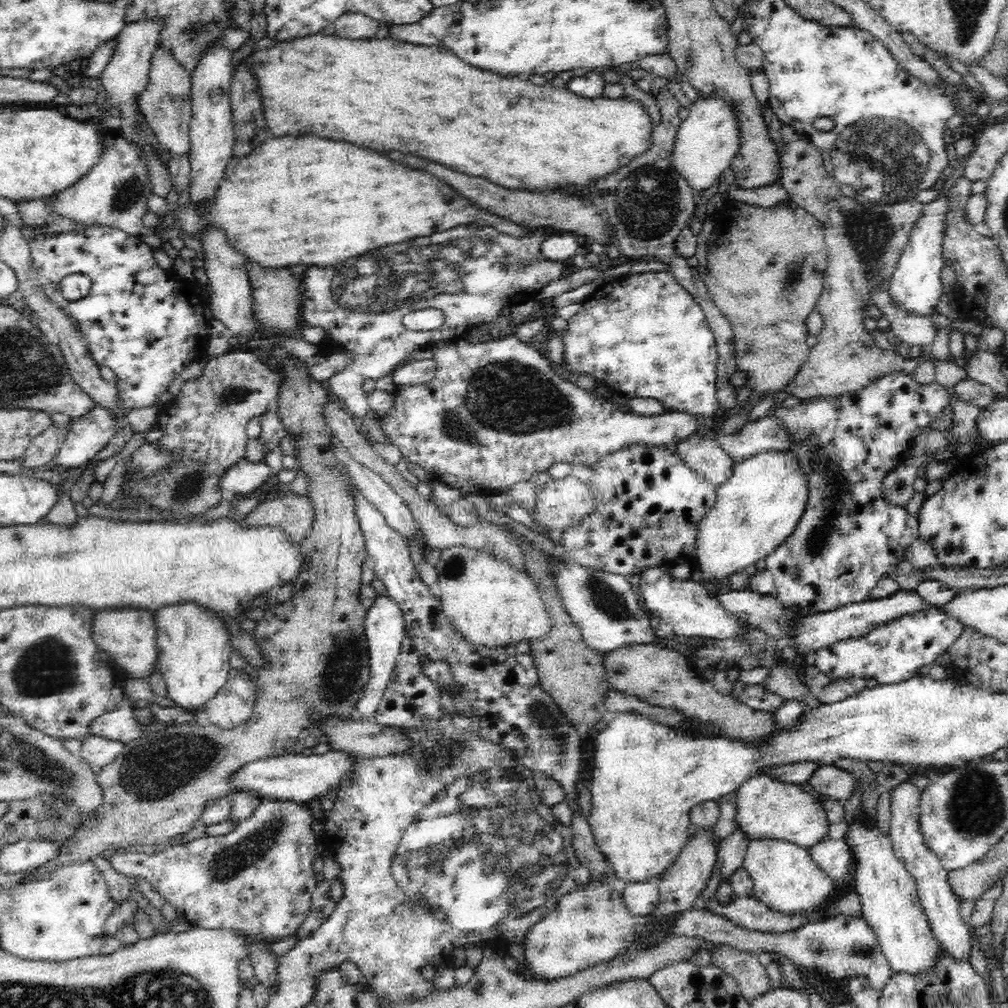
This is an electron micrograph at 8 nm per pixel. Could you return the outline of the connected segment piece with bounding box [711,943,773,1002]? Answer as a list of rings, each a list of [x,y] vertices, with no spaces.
[[[714,943],[716,952],[711,954],[711,964],[722,967],[740,987],[742,997],[750,1002],[773,988],[766,973],[766,967],[758,961],[757,955],[743,953],[733,946]]]

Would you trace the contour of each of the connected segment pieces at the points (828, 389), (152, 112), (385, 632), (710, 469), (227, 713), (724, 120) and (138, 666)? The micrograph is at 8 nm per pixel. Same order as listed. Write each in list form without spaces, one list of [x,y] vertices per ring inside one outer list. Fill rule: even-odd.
[[[782,124],[780,138],[784,144],[781,154],[781,183],[788,191],[792,204],[807,210],[822,222],[825,230],[826,252],[829,254],[829,265],[826,268],[823,290],[816,302],[816,308],[824,320],[824,329],[817,337],[818,344],[812,347],[807,360],[796,374],[793,382],[786,386],[785,392],[792,393],[801,401],[816,397],[837,397],[867,386],[874,379],[892,371],[905,371],[912,374],[919,363],[930,360],[930,356],[918,358],[899,358],[892,350],[882,350],[876,344],[876,338],[864,326],[863,310],[870,303],[870,291],[881,289],[882,282],[888,280],[896,270],[901,253],[909,242],[914,224],[920,221],[924,213],[924,203],[917,199],[898,202],[897,205],[860,205],[853,197],[843,194],[834,180],[826,172],[822,153],[805,138],[797,133],[793,126]]]
[[[156,46],[148,86],[142,90],[140,109],[150,129],[157,134],[158,142],[166,152],[174,155],[188,155],[191,147],[189,130],[192,118],[191,77],[170,52]]]
[[[377,595],[376,600],[368,609],[365,618],[366,645],[369,646],[370,680],[362,690],[362,698],[357,702],[356,719],[371,720],[382,700],[383,691],[390,674],[394,670],[394,661],[401,651],[402,640],[406,636],[406,625],[402,609],[388,595]]]
[[[694,434],[680,441],[674,453],[717,489],[730,476],[735,460],[715,442]]]
[[[231,670],[224,686],[204,706],[203,719],[218,728],[231,729],[250,718],[257,688],[246,671]]]
[[[702,96],[698,99],[689,109],[688,120],[681,120],[667,160],[675,172],[688,181],[691,188],[702,191],[718,183],[720,174],[730,166],[731,158],[738,154],[740,140],[735,109],[730,102]]]
[[[102,609],[96,610],[93,620],[93,639],[99,650],[109,654],[131,678],[148,680],[157,670],[158,647],[154,611],[146,609]]]

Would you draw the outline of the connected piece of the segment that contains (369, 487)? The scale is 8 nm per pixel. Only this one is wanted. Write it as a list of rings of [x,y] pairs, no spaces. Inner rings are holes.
[[[334,438],[333,447],[340,466],[345,467],[353,478],[356,490],[359,490],[382,513],[387,525],[399,532],[405,540],[414,538],[418,532],[418,523],[412,509],[404,504],[404,499],[376,472],[356,462],[338,439]]]

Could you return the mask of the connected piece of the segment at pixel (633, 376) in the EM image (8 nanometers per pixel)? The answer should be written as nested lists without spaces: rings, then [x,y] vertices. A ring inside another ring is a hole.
[[[656,271],[645,273],[629,273],[621,279],[611,280],[608,284],[599,285],[596,293],[582,303],[577,314],[568,320],[568,328],[562,334],[564,340],[564,364],[568,372],[580,375],[586,374],[594,378],[597,384],[605,384],[610,388],[620,390],[620,395],[629,398],[655,398],[662,403],[666,410],[682,411],[688,414],[702,414],[705,417],[712,416],[718,410],[719,402],[716,398],[716,368],[718,368],[718,351],[716,351],[716,338],[710,329],[705,313],[690,293],[678,282],[674,275],[668,271]]]

